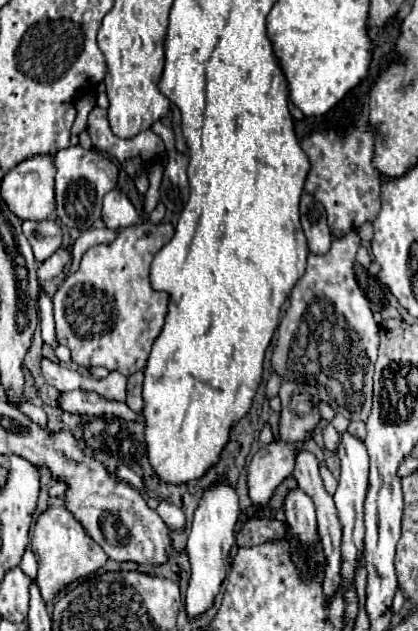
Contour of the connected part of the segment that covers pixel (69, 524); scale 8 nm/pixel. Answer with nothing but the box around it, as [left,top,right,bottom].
[30,506,108,602]

